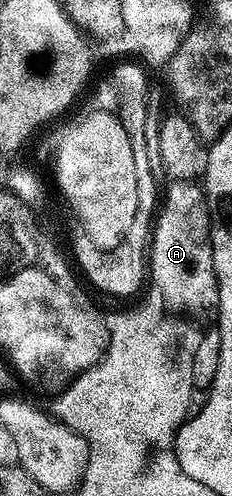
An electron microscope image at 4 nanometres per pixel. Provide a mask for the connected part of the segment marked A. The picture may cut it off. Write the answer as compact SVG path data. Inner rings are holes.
M175 180L169 181L168 195L163 195L162 205L158 210L158 217L154 222L154 233L150 238L150 278L156 281L159 297L164 299L165 307L171 308L176 312L188 312L184 310L204 310L215 307L216 304L216 273L212 271L212 219L208 209L208 199L204 192L203 185L197 184L195 181L191 182L177 182Z

